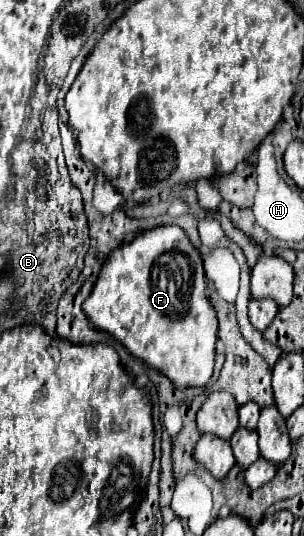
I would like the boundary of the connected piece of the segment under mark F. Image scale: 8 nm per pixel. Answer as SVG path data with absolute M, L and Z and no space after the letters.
M157 226L137 234L129 244L111 252L107 268L99 274L91 296L83 302L83 312L89 322L117 338L133 356L141 358L147 366L163 372L177 388L205 386L213 374L215 342L217 342L217 316L207 298L207 278L199 250L189 242L181 226Z

